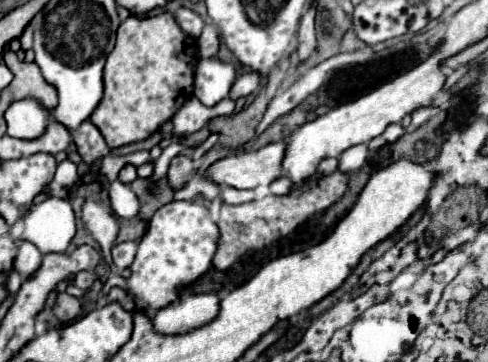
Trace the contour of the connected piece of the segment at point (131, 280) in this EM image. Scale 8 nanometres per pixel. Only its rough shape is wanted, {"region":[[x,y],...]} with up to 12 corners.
{"region":[[172,201],[148,221],[128,291],[154,313],[200,279],[218,249],[204,201]]}

